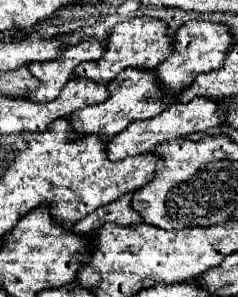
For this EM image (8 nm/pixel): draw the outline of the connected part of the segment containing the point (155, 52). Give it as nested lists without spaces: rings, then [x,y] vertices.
[[[138,17],[118,23],[108,39],[108,51],[104,57],[92,63],[80,63],[76,67],[74,75],[86,77],[100,83],[110,83],[116,79],[116,75],[126,67],[142,67],[142,69],[154,69],[158,63],[162,63],[172,51],[172,31],[166,21],[154,19],[154,17]]]

